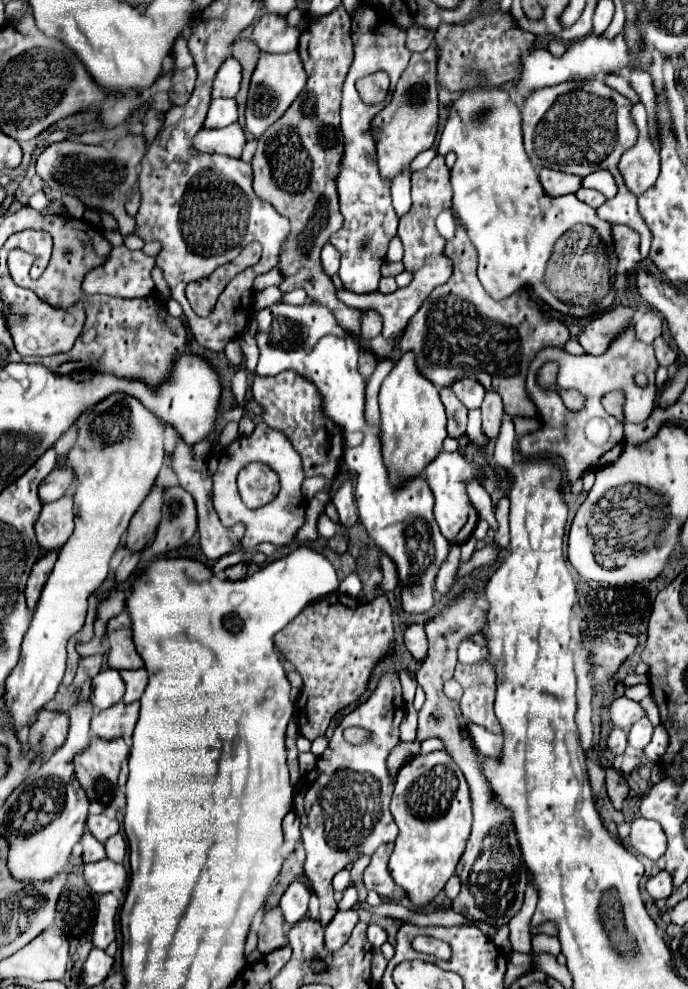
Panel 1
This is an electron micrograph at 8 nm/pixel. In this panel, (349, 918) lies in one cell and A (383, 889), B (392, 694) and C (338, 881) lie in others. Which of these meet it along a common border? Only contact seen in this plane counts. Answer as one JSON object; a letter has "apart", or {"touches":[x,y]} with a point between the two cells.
{"A":"apart","B":{"touches":[331,919]},"C":"apart"}

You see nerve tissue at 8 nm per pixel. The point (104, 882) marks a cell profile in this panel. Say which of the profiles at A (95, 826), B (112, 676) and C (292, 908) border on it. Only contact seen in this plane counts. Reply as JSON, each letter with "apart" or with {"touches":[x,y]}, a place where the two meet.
{"A":"apart","B":"apart","C":"apart"}

